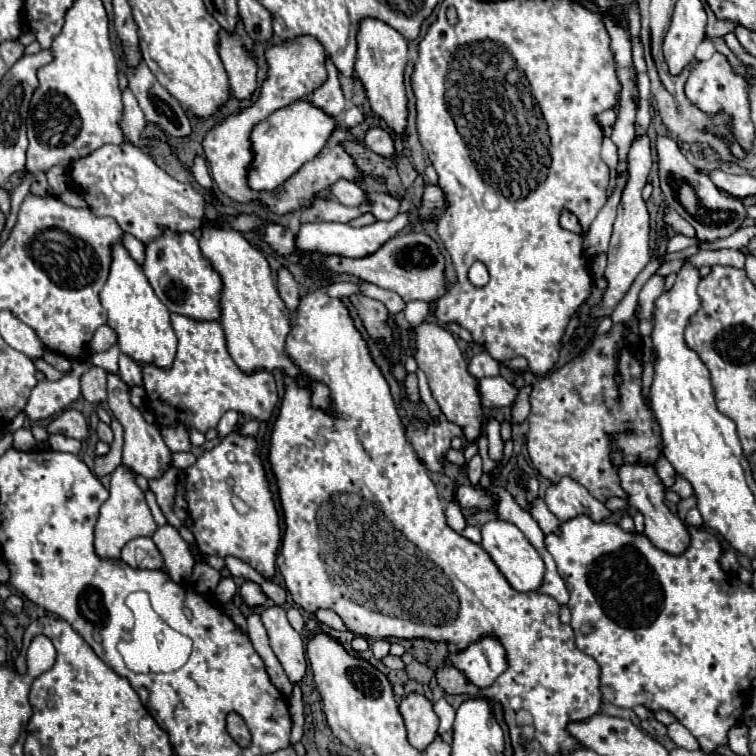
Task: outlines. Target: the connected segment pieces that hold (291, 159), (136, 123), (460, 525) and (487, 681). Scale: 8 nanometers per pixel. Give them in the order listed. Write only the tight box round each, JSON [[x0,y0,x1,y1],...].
[[248,100,334,192],[122,88,146,144],[446,502,466,532],[448,636,506,688]]

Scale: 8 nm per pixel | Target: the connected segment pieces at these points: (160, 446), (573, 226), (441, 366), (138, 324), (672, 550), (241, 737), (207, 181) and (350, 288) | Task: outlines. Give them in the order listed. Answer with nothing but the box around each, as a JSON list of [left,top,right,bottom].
[[108,374,172,478],[560,210,582,233],[414,322,484,444],[100,246,178,370],[612,452,690,556],[228,712,250,746],[192,156,212,190],[326,282,358,298]]

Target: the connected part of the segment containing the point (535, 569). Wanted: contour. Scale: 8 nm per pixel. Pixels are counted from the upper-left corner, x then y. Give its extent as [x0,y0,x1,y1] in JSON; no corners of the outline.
[482,520,544,592]

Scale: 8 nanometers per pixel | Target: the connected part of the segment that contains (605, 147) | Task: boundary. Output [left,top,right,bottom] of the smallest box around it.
[602,138,618,168]

